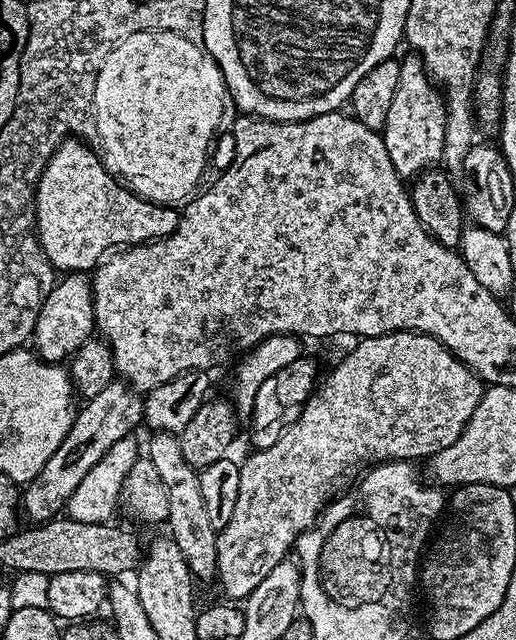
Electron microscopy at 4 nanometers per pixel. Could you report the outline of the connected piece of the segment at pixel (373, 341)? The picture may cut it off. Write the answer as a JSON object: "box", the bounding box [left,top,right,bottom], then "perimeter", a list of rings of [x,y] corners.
{"box":[216,330,483,600],"perimeter":[[[397,330],[393,334],[360,339],[356,344],[358,346],[326,378],[324,375],[323,381],[314,389],[309,401],[301,409],[299,420],[295,420],[295,424],[291,424],[291,428],[287,428],[287,432],[283,432],[283,436],[279,436],[279,440],[275,440],[275,444],[271,444],[271,448],[253,450],[250,453],[250,458],[246,462],[242,461],[240,463],[239,496],[235,500],[235,512],[231,512],[231,520],[227,520],[227,524],[217,535],[216,581],[221,582],[222,588],[225,589],[226,595],[224,594],[224,597],[226,599],[244,600],[248,598],[251,592],[255,592],[255,588],[259,588],[259,583],[266,578],[267,572],[271,572],[271,568],[275,568],[281,562],[286,561],[288,554],[285,553],[288,550],[290,553],[294,549],[297,537],[304,530],[310,530],[317,524],[321,511],[329,505],[334,497],[335,491],[333,489],[336,488],[337,481],[344,474],[349,474],[352,470],[357,469],[357,471],[360,471],[370,464],[407,462],[418,460],[417,458],[428,460],[435,452],[443,452],[443,448],[451,448],[451,444],[455,444],[455,440],[459,440],[467,420],[471,420],[475,408],[479,408],[479,400],[483,393],[481,379],[477,377],[475,371],[467,368],[467,364],[463,364],[456,358],[438,338],[432,338],[426,334],[417,334],[413,330]]]}

